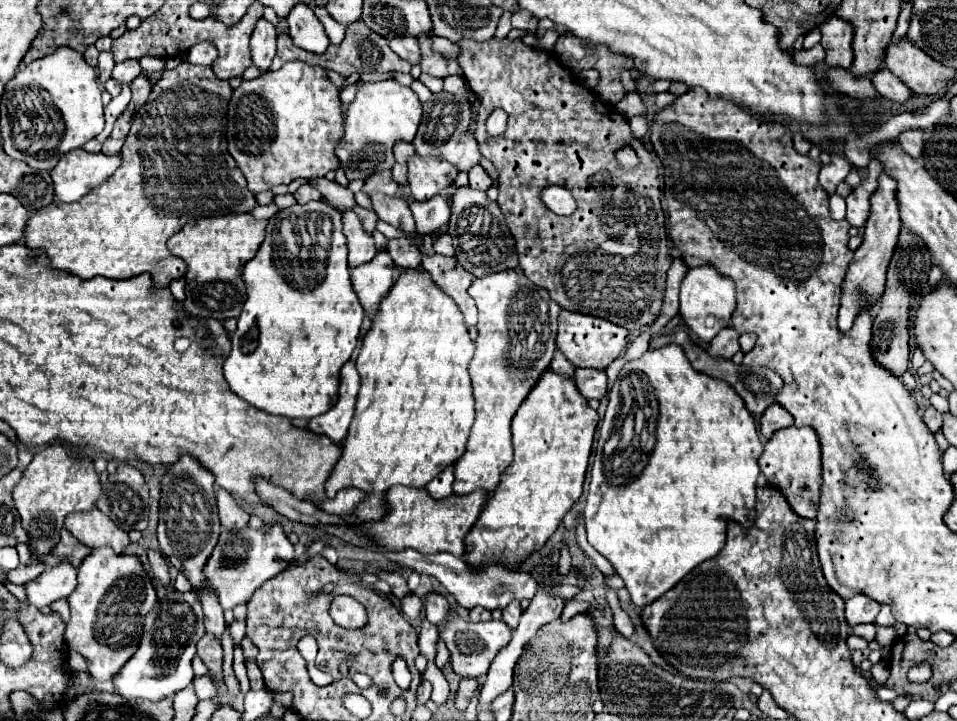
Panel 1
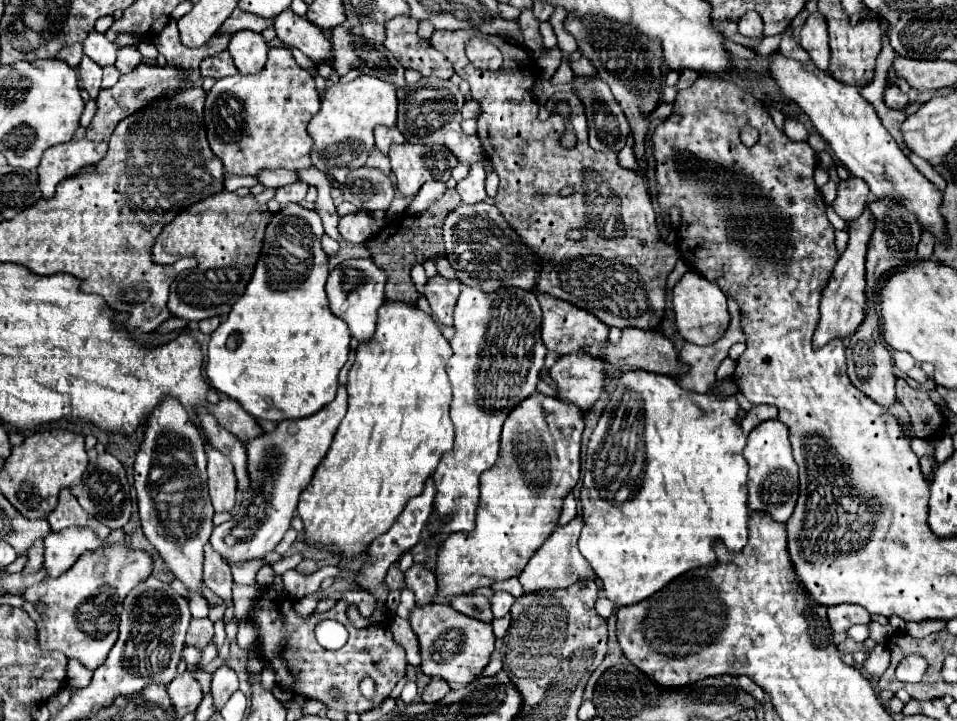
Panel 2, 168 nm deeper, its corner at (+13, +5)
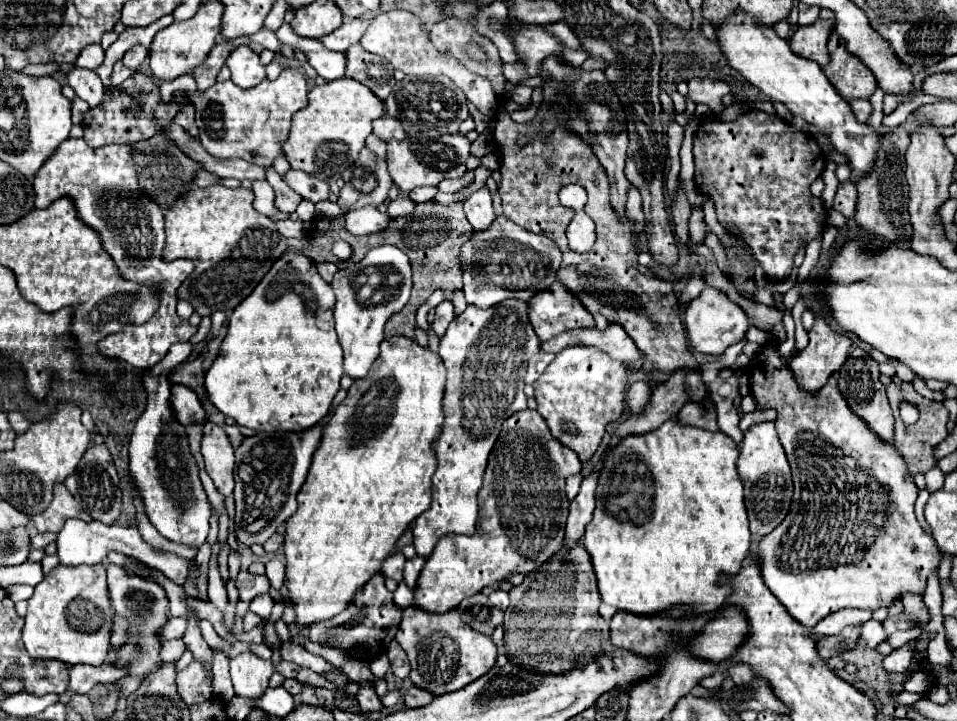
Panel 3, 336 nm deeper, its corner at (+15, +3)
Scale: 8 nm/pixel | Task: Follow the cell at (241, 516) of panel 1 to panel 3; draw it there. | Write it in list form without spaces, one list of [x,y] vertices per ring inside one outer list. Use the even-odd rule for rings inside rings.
[[[213,422],[205,424],[203,440],[201,440],[201,454],[205,460],[205,470],[211,476],[215,488],[223,496],[231,496],[233,486],[235,486],[233,446],[231,446],[227,434],[219,426],[215,426]]]

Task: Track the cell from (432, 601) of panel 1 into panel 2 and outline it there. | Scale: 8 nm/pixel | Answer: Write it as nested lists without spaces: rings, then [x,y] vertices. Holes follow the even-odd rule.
[[[413,564],[405,572],[405,582],[407,582],[407,588],[415,592],[415,602],[419,606],[433,602],[435,592],[437,592],[435,574],[431,570],[427,570],[423,564]]]

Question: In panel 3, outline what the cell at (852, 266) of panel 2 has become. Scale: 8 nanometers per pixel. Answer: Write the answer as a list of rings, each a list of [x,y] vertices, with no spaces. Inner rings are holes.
[[[819,314],[809,332],[807,348],[791,362],[791,370],[797,374],[799,386],[809,392],[817,392],[831,374],[841,370],[851,346],[851,336],[835,332],[823,314]]]

